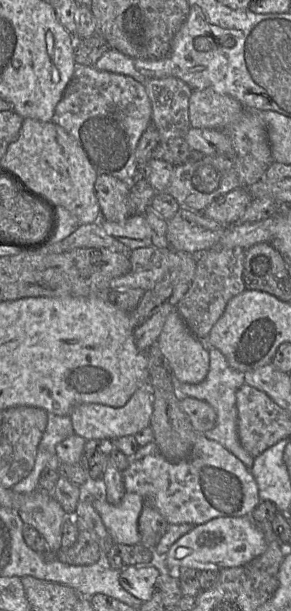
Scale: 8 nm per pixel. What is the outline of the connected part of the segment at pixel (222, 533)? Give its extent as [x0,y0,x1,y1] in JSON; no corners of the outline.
[159,516,267,572]

